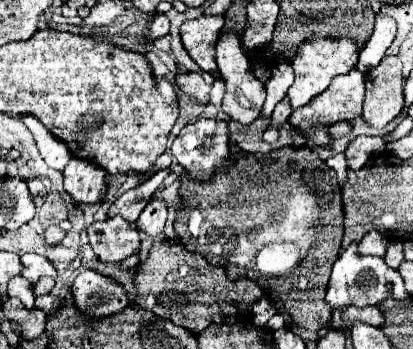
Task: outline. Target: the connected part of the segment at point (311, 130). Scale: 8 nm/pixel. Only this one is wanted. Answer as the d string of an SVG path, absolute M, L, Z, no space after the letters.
M358 70L348 72L346 76L336 76L326 92L316 96L310 104L298 108L290 116L290 126L298 128L306 138L310 138L316 146L328 146L330 144L330 132L328 128L342 120L354 120L362 116L362 100L364 100L364 74Z

